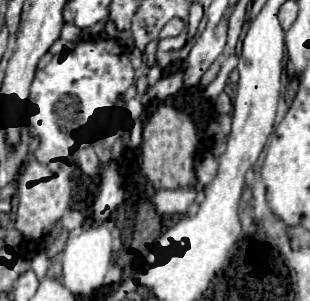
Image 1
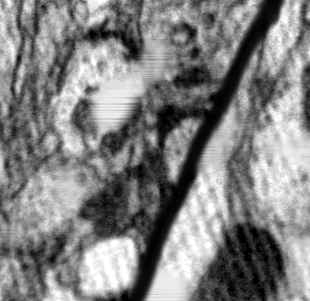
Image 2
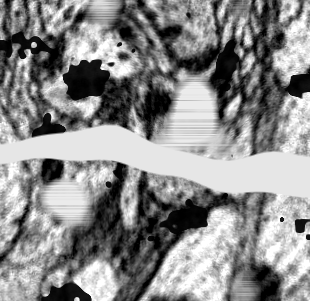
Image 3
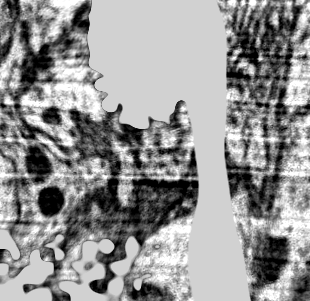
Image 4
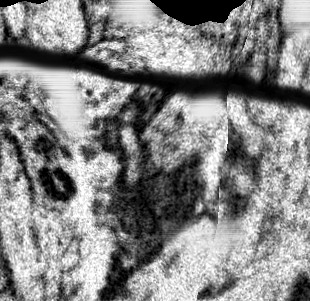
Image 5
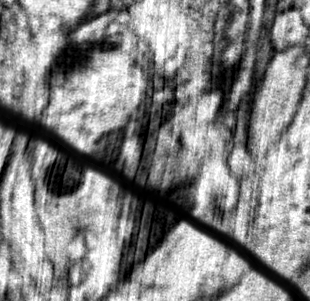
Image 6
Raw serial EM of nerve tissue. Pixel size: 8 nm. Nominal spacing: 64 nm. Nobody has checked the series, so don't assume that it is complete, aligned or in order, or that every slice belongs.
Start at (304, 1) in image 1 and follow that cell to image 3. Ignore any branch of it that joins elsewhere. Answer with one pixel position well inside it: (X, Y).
(292, 60)

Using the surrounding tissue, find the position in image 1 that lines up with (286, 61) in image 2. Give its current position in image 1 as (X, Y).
(308, 70)

